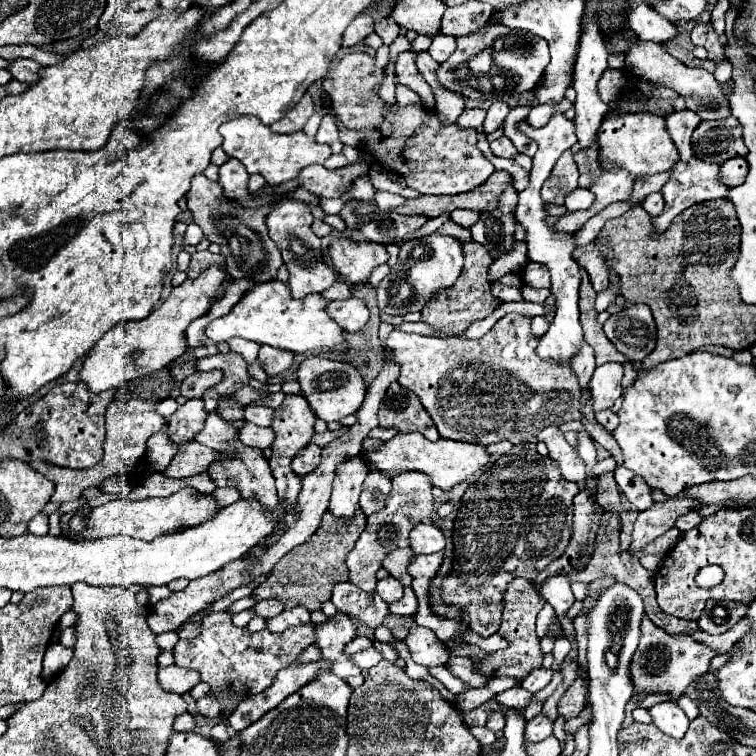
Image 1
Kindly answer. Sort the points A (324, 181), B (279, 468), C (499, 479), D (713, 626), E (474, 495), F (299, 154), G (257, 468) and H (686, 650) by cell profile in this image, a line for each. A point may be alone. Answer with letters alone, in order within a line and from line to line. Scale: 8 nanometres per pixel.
A
B
C E
D
F
G
H

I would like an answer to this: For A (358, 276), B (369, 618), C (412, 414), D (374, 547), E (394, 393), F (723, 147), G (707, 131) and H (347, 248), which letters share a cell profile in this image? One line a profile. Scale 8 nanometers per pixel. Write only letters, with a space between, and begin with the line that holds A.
A H
B
C E
D
F G

